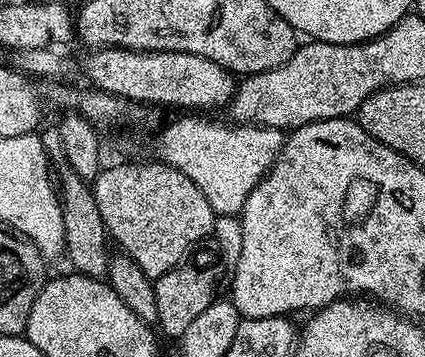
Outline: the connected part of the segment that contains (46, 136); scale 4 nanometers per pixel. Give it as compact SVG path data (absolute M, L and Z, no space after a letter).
M56 127L45 129L41 130L40 136L42 146L46 148L46 160L50 162L51 170L56 174L56 185L60 190L66 240L65 260L70 260L69 268L73 272L83 273L86 277L105 278L106 268L112 256L112 247L108 242L104 219L96 207L91 182L76 175L76 171L72 171L72 163L68 163L67 157L64 156L64 143L60 143L60 131Z

